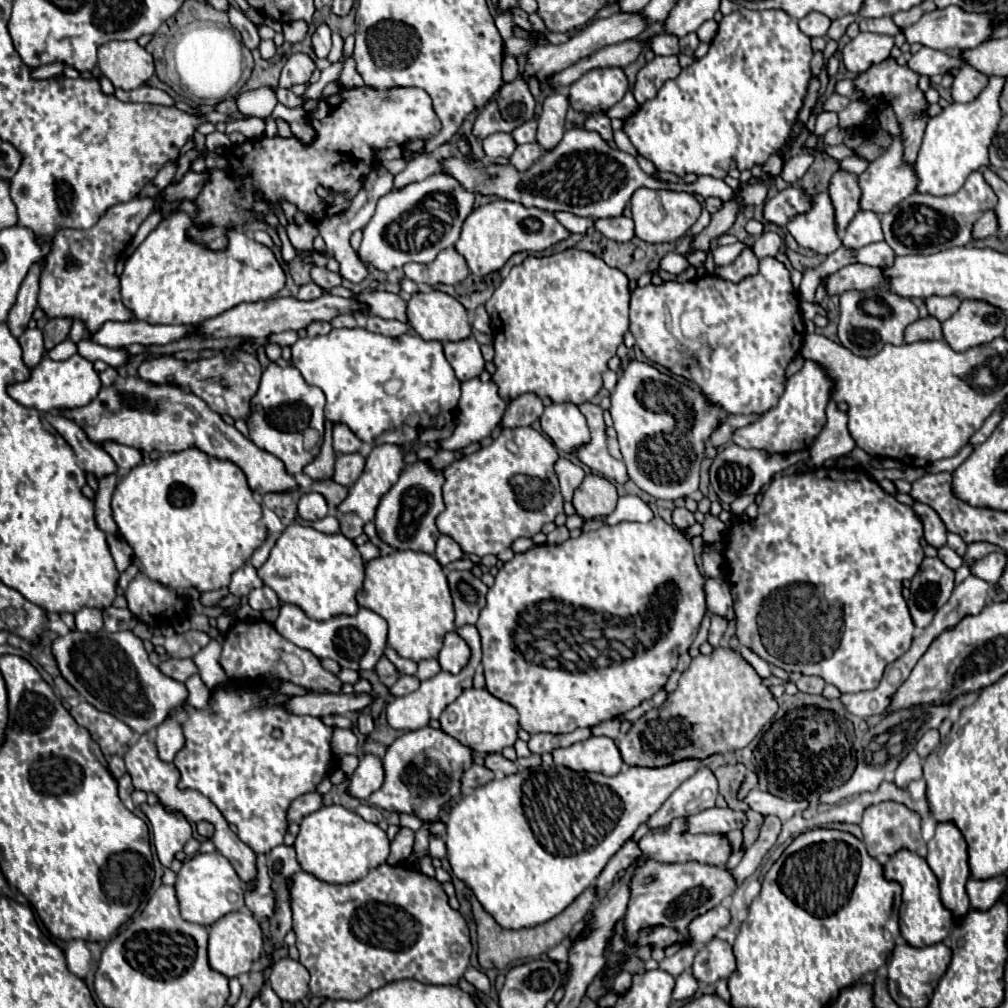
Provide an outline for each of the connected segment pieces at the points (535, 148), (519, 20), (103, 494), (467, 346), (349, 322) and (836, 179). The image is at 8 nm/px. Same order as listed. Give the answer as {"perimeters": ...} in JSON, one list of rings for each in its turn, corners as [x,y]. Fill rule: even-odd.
{"perimeters":[[[[534,142],[534,144],[522,144],[522,146],[516,146],[514,154],[510,156],[510,164],[512,164],[518,172],[524,172],[524,170],[528,170],[540,156],[542,156],[542,148],[538,146],[538,142]]],[[[510,8],[510,12],[512,12],[514,22],[516,22],[520,28],[524,28],[524,30],[528,30],[528,32],[534,32],[532,26],[530,26],[530,22],[528,22],[528,14],[526,14],[524,10],[520,10],[520,8]]],[[[106,476],[102,478],[98,492],[96,492],[96,500],[94,500],[94,510],[96,510],[96,524],[102,532],[106,534],[116,534],[118,526],[112,518],[112,508],[110,508],[110,498],[116,486],[116,476]]],[[[468,336],[458,342],[444,342],[444,354],[460,382],[476,378],[484,370],[484,358],[474,336]]],[[[338,314],[334,320],[330,320],[330,324],[332,324],[334,328],[356,328],[356,326],[358,326],[356,318],[350,316],[350,314]]],[[[838,170],[830,180],[830,198],[834,206],[834,222],[842,234],[850,220],[856,216],[858,208],[858,176]]]]}

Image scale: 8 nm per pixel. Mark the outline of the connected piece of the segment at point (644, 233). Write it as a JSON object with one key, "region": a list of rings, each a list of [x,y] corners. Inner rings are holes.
{"region":[[[638,188],[632,194],[630,208],[632,208],[632,220],[636,224],[634,234],[644,242],[674,242],[682,238],[698,220],[700,210],[702,210],[700,202],[692,194],[676,192],[668,188],[660,188],[660,190]]]}

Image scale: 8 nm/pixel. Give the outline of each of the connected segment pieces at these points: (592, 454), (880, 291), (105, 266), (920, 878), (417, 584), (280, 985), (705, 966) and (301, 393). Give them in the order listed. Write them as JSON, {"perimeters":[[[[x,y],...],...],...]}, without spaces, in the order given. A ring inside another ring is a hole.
{"perimeters":[[[[584,402],[580,406],[580,412],[586,416],[586,422],[588,422],[588,428],[590,428],[590,442],[582,444],[574,456],[590,466],[590,470],[594,474],[600,474],[604,478],[610,478],[612,482],[618,482],[618,484],[624,484],[628,482],[628,476],[626,476],[626,466],[622,464],[622,460],[616,460],[608,454],[608,444],[606,444],[606,426],[604,426],[604,420],[602,420],[602,408],[598,404],[592,404],[592,402]]],[[[886,288],[846,290],[840,294],[838,338],[842,346],[858,356],[874,356],[884,344],[904,344],[904,328],[918,320],[918,308],[910,298],[902,298]]],[[[134,198],[126,204],[108,208],[106,214],[90,230],[62,230],[54,236],[46,268],[40,278],[38,306],[46,316],[70,316],[84,320],[88,332],[94,332],[98,324],[106,320],[132,320],[132,312],[124,308],[120,300],[120,280],[116,276],[116,260],[130,244],[132,234],[138,230],[138,222],[144,222],[152,212],[152,198]],[[136,222],[136,224],[134,224]]],[[[902,848],[894,856],[890,856],[888,864],[884,866],[884,872],[888,880],[900,882],[904,888],[902,904],[900,904],[900,932],[904,940],[916,948],[942,942],[954,928],[954,914],[942,904],[938,880],[930,870],[928,862],[920,858],[916,852]]],[[[392,552],[388,556],[378,556],[366,564],[366,578],[362,584],[362,592],[356,594],[358,606],[368,608],[376,614],[380,614],[388,622],[388,646],[392,646],[398,656],[420,662],[426,658],[436,658],[442,640],[448,632],[452,632],[454,626],[454,610],[452,610],[452,596],[448,590],[448,580],[444,574],[444,568],[438,564],[438,560],[424,552]]],[[[282,958],[278,960],[268,976],[268,982],[272,990],[280,996],[284,1002],[298,1002],[308,994],[308,980],[310,974],[308,970],[292,960],[292,958]]],[[[712,938],[694,958],[692,974],[698,982],[714,984],[720,978],[728,978],[736,968],[732,946],[726,940]]],[[[270,364],[262,372],[260,388],[252,400],[252,414],[248,420],[250,440],[280,458],[290,474],[302,472],[302,468],[314,460],[322,446],[324,434],[324,396],[320,388],[306,384],[302,374],[294,366],[280,368]]]]}

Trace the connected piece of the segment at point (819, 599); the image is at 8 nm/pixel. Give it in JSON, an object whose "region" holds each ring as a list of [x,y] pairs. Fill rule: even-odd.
{"region":[[[862,466],[854,468],[816,468],[812,472],[804,474],[792,474],[792,476],[776,476],[768,490],[764,492],[764,498],[758,506],[758,516],[748,522],[734,520],[728,534],[724,534],[722,540],[722,556],[726,560],[726,572],[730,580],[730,594],[734,600],[734,612],[736,612],[736,636],[738,640],[748,646],[754,654],[758,654],[768,664],[774,664],[786,672],[800,672],[800,674],[814,674],[824,678],[826,684],[836,686],[842,694],[846,692],[862,692],[862,690],[874,690],[884,674],[884,668],[898,660],[912,644],[914,634],[914,622],[910,618],[906,600],[902,596],[902,580],[912,578],[924,558],[922,546],[922,520],[912,510],[912,506],[900,504],[894,496],[884,492],[878,482],[872,478],[870,472],[866,472]]]}

